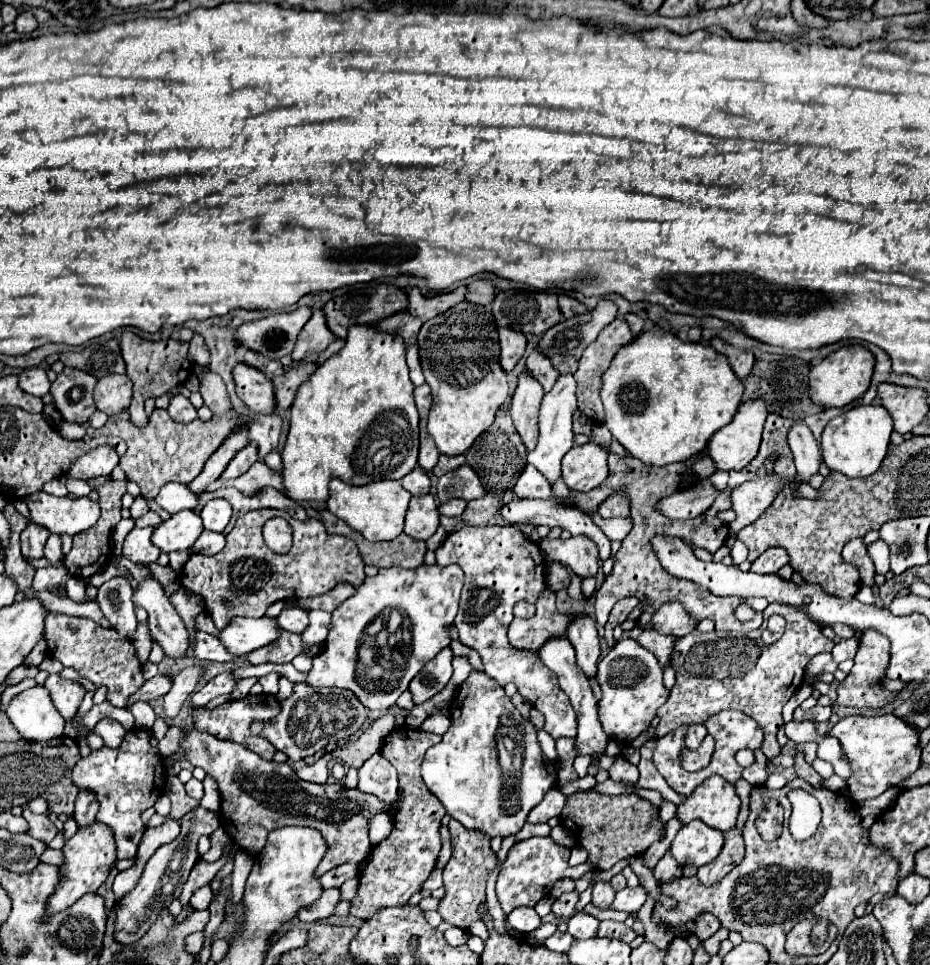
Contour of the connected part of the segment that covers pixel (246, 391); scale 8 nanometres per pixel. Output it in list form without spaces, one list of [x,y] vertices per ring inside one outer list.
[[[236,364],[234,380],[240,400],[250,410],[258,414],[276,414],[272,378],[266,378],[264,372],[258,372],[258,368],[250,368],[248,364]]]

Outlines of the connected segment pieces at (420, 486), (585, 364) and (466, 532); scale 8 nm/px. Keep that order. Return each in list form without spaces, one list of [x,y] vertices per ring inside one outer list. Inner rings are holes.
[[[416,466],[410,474],[402,478],[402,486],[410,494],[428,494],[430,492],[430,478],[428,472],[424,472],[420,466]]]
[[[618,316],[616,320],[612,320],[612,322],[600,332],[600,336],[596,338],[596,342],[590,344],[590,346],[584,350],[584,354],[582,354],[580,362],[578,362],[578,370],[574,372],[574,378],[576,378],[576,382],[578,382],[578,390],[576,390],[576,394],[578,394],[578,410],[584,412],[592,422],[598,422],[598,424],[604,422],[602,400],[600,400],[600,396],[598,396],[600,374],[608,368],[608,364],[610,364],[614,352],[616,352],[620,346],[628,344],[632,338],[634,338],[634,334],[630,332],[628,322],[626,322],[622,316]]]
[[[484,526],[484,528],[462,528],[458,532],[452,532],[446,536],[442,546],[436,550],[436,564],[446,566],[446,564],[458,564],[462,566],[466,574],[466,584],[464,584],[464,596],[460,598],[460,610],[456,616],[456,628],[460,632],[460,642],[474,648],[482,662],[484,662],[484,672],[494,678],[500,686],[506,686],[508,682],[514,682],[518,686],[518,692],[534,706],[538,708],[544,718],[546,726],[544,730],[552,736],[576,736],[576,716],[574,708],[570,708],[570,700],[566,700],[566,694],[562,688],[558,688],[558,680],[552,670],[548,670],[542,660],[538,658],[536,652],[530,650],[518,650],[508,644],[506,630],[514,619],[513,608],[518,600],[528,600],[536,602],[538,594],[542,592],[546,580],[544,580],[544,556],[536,542],[528,540],[516,526]]]

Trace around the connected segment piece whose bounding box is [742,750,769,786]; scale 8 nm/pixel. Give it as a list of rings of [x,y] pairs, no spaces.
[[[756,750],[756,762],[748,768],[744,768],[742,771],[742,778],[746,778],[752,786],[762,785],[766,782],[769,776],[769,771],[767,768],[767,758],[760,752]]]

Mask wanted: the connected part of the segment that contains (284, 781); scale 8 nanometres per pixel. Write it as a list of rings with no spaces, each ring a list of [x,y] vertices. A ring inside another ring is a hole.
[[[194,728],[186,732],[180,750],[168,758],[168,764],[178,760],[178,756],[182,754],[186,754],[186,758],[194,766],[204,768],[218,782],[218,790],[222,796],[222,828],[240,848],[248,850],[252,856],[262,850],[264,840],[268,832],[276,828],[276,822],[310,826],[320,830],[324,840],[328,842],[328,852],[318,866],[318,876],[340,864],[358,864],[360,860],[364,860],[372,848],[368,838],[368,824],[376,814],[386,812],[386,802],[382,802],[374,794],[366,794],[358,788],[346,788],[342,782],[312,784],[300,780],[294,768],[286,762],[264,760],[242,744],[222,742]]]

